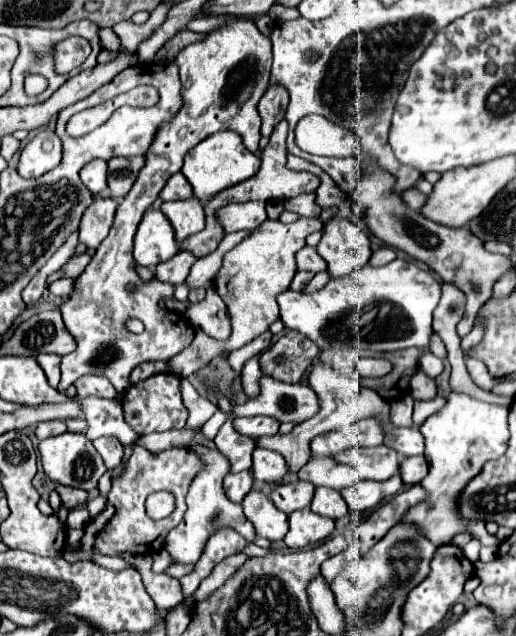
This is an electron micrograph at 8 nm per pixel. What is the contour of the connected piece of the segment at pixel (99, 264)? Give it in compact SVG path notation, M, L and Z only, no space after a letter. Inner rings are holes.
M233 17L227 19L221 27L207 33L205 39L187 45L175 57L175 61L179 65L185 105L171 123L165 123L157 131L157 137L145 155L147 163L141 169L131 191L125 195L123 203L117 207L115 221L107 239L101 241L91 263L75 279L71 295L61 305L65 327L73 335L77 349L61 357L59 391L65 391L83 375L105 375L113 383L117 393L123 395L127 391L127 381L133 367L143 361L171 359L171 355L177 355L179 351L189 347L195 337L191 323L179 323L175 315L157 305L157 299L173 297L175 287L156 278L144 282L135 273L137 263L131 255L133 235L143 213L159 197L159 191L165 187L167 179L181 171L183 157L193 145L217 131L231 129L243 137L243 143L249 151L259 151L261 119L257 113L257 101L261 97L251 99L251 95L255 95L257 91L261 91L261 95L265 93L273 53L269 37L265 37L257 29L253 19ZM129 283L136 286L135 293L127 291ZM127 319L143 321L145 331L139 335L131 333L125 327Z

